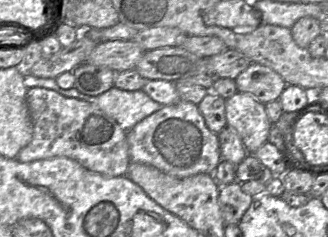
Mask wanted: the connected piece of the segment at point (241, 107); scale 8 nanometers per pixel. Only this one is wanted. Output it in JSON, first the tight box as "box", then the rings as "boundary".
{"box":[226,92,273,154],"boundary":[[[236,92],[226,99],[226,122],[240,137],[248,154],[254,154],[268,142],[273,125],[266,114],[265,104],[247,93]]]}

